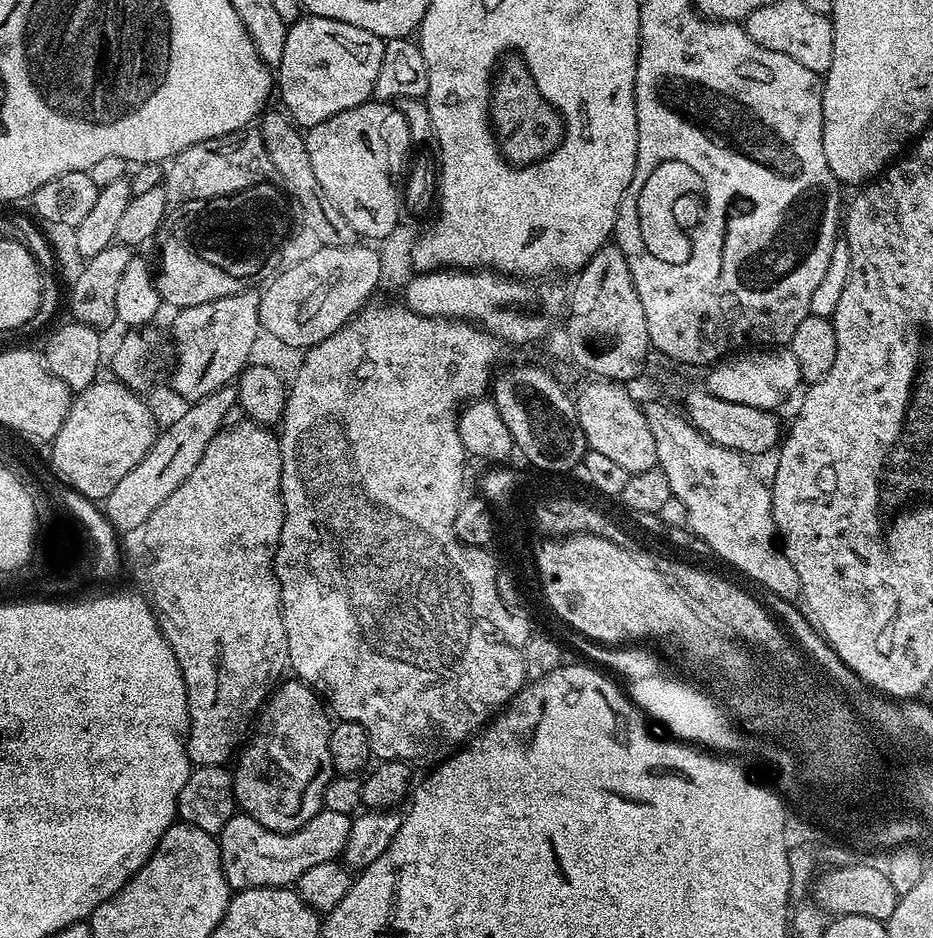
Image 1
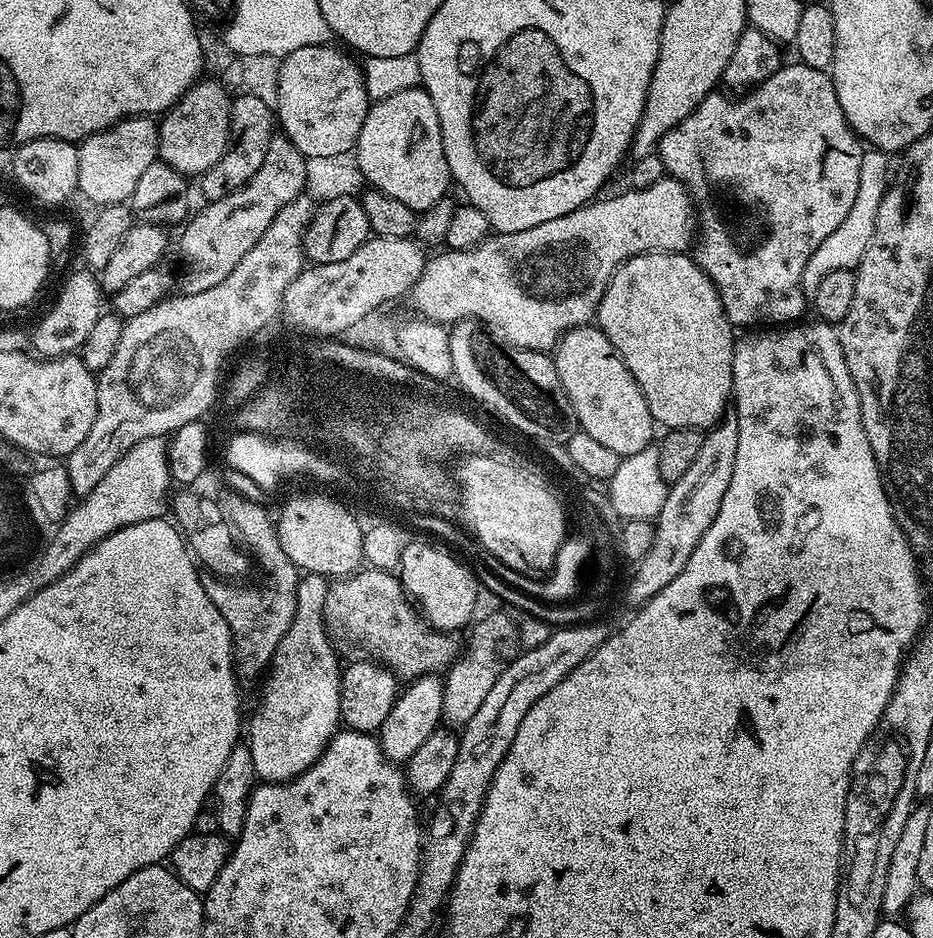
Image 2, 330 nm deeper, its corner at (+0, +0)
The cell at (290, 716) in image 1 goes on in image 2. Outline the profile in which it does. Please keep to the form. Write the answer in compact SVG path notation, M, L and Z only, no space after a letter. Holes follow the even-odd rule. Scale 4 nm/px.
M306 572L297 579L294 622L290 622L290 630L282 634L282 642L278 642L278 650L274 650L266 675L263 677L264 693L260 696L260 705L257 706L252 721L249 724L247 721L246 724L246 746L250 750L254 770L261 781L269 784L293 780L295 776L301 776L306 769L314 766L314 762L323 754L324 747L331 742L342 724L340 719L342 663L340 664L335 650L332 649L334 641L324 624L324 606L329 587L329 577L322 574Z

